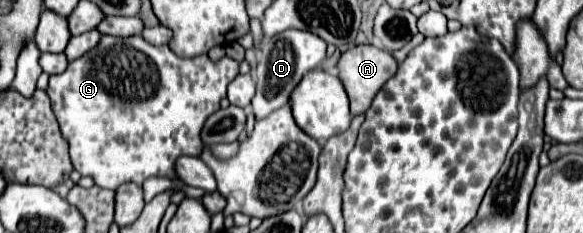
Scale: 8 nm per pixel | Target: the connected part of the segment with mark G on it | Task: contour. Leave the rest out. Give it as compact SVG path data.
M141 35L129 39L103 37L93 51L71 61L63 73L51 75L47 93L61 133L69 139L69 153L75 171L91 175L97 187L115 191L123 183L135 183L141 187L149 177L177 179L175 161L181 155L201 157L205 149L201 139L205 121L219 111L221 99L227 95L227 83L237 75L239 61L227 55L219 61L211 61L209 55L183 59L167 45L155 47Z

